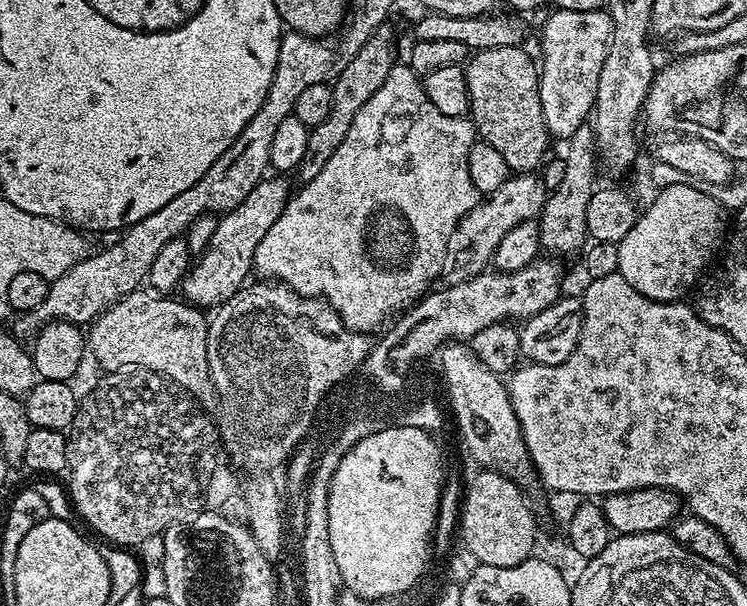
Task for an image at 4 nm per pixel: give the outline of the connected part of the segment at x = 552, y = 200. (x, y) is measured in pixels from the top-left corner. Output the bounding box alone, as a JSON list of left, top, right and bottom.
[538,123,598,256]

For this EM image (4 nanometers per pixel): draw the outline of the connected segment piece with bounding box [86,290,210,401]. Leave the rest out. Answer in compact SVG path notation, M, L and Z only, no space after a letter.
M144 290L131 292L112 308L107 308L97 320L93 320L86 332L88 348L96 351L97 357L114 368L118 362L139 361L148 367L163 369L164 372L176 376L178 381L183 381L193 392L203 394L209 401L210 381L208 378L208 320L201 309L177 298L157 298Z

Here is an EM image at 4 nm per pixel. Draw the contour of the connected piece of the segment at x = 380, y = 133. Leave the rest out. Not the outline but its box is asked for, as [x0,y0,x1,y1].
[254,63,482,334]

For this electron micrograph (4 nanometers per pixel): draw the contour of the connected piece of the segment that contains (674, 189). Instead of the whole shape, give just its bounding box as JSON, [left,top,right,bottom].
[618,183,724,303]

